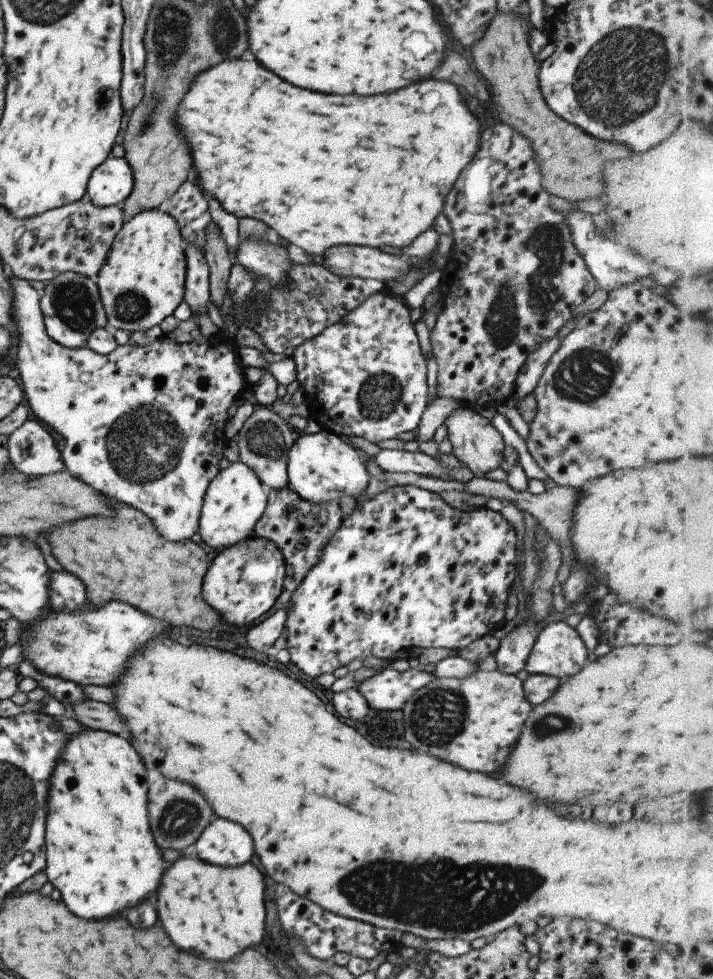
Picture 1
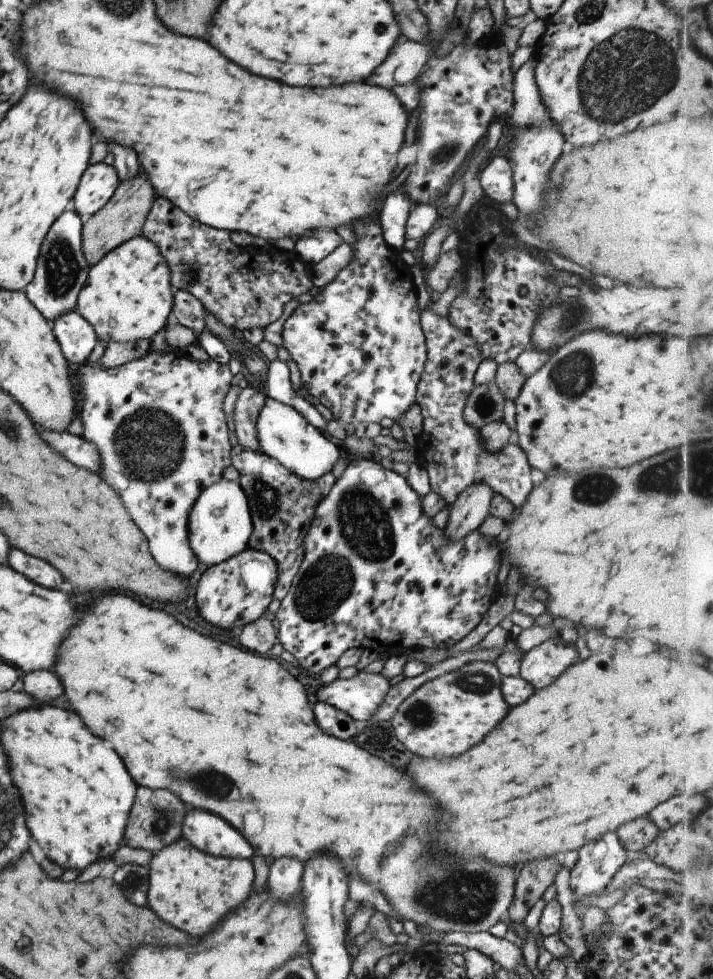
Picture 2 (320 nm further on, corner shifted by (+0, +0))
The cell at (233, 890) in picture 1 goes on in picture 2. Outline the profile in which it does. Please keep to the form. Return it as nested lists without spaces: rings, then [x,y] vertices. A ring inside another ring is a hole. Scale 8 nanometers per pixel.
[[[183,837],[153,853],[147,869],[147,906],[163,922],[195,936],[207,934],[219,918],[239,906],[251,892],[251,882],[254,882],[250,859],[213,856],[201,852]]]

